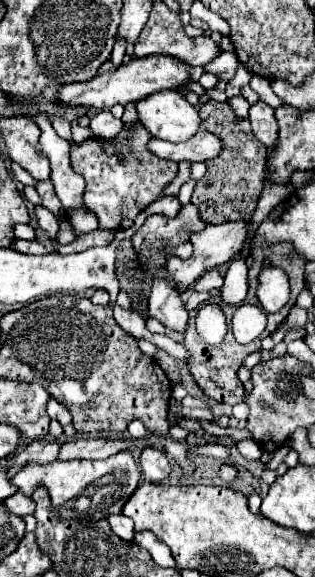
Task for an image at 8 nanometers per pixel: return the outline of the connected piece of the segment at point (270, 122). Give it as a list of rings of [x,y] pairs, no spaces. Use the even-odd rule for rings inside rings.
[[[258,101],[258,105],[250,107],[250,123],[252,123],[252,131],[254,135],[266,143],[268,151],[274,149],[274,143],[278,139],[278,125],[276,125],[276,117],[274,117],[274,109],[268,107],[266,103]]]

